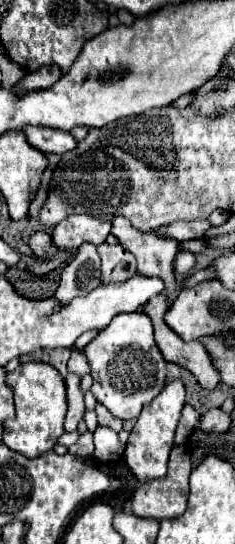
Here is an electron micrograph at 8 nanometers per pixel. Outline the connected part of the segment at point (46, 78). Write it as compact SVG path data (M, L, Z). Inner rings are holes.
M51 64L51 66L43 66L39 68L37 72L33 74L25 74L17 88L19 90L41 90L41 88L49 88L53 86L57 80L61 78L61 68L57 64Z

